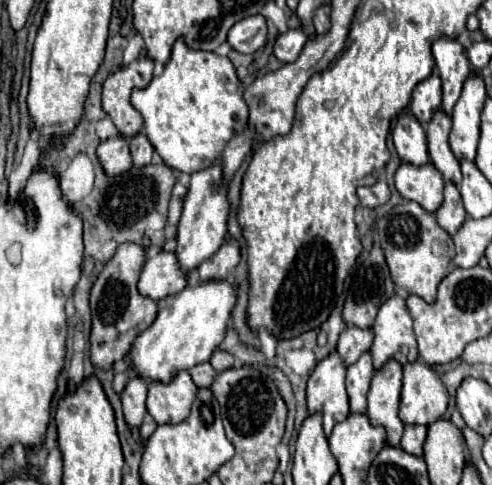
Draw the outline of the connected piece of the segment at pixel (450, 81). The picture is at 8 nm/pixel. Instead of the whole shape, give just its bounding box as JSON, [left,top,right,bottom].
[432,36,470,114]

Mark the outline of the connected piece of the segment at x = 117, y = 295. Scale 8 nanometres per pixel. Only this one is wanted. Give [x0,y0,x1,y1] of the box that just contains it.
[90,244,158,370]

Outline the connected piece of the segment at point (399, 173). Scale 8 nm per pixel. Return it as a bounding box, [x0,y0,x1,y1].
[394,162,444,212]

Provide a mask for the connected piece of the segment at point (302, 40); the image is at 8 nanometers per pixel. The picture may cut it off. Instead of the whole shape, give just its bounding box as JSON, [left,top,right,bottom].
[274,28,306,64]

